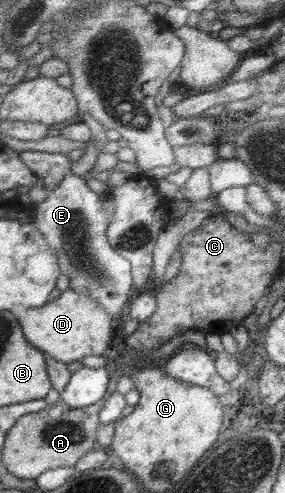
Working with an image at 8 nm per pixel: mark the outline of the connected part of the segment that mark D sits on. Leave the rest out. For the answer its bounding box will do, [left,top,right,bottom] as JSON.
[18,288,117,363]

